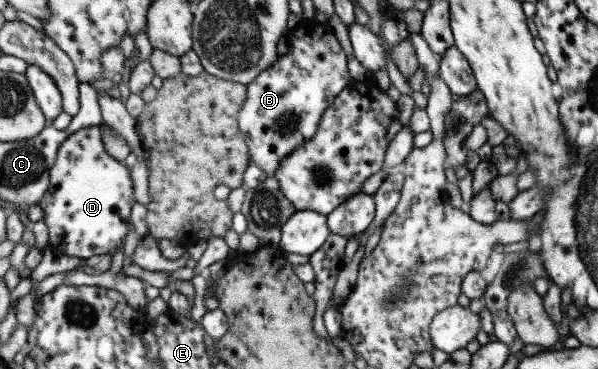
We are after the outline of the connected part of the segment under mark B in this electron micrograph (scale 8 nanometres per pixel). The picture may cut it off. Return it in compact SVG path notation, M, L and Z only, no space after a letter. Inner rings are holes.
M314 24L308 34L294 38L288 52L278 55L266 70L258 73L252 82L245 86L245 97L237 112L236 122L242 138L245 140L249 158L258 165L267 176L273 176L278 161L294 150L302 141L313 137L318 128L318 121L326 106L346 86L347 58L336 41L334 34L326 24Z

